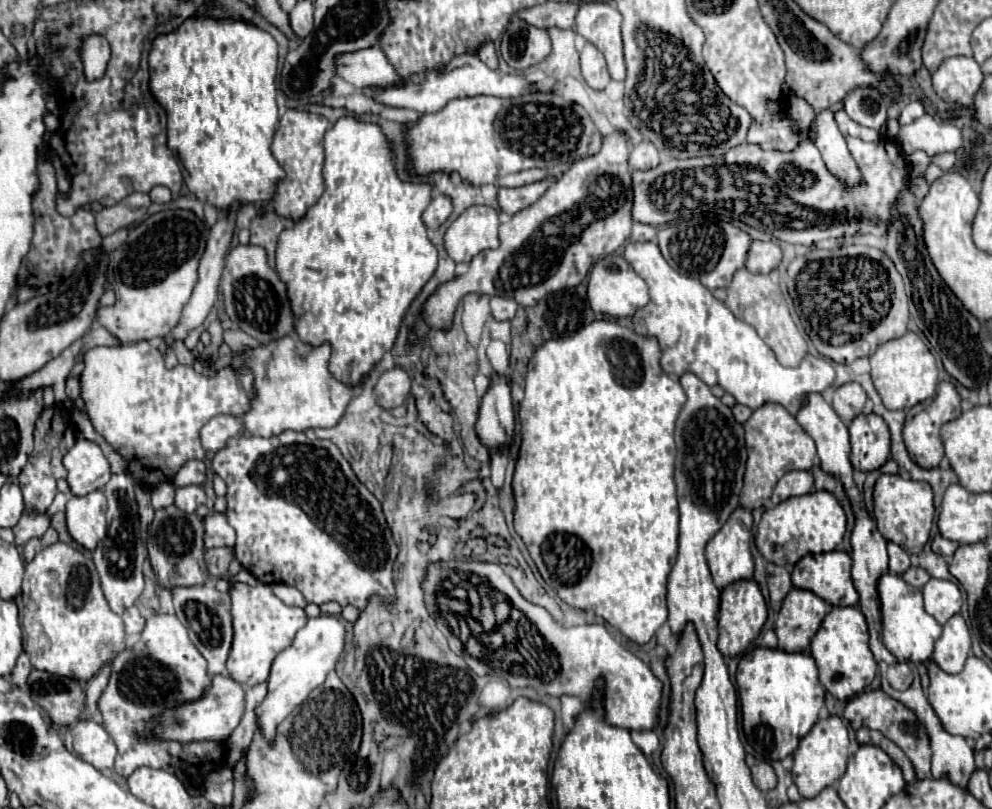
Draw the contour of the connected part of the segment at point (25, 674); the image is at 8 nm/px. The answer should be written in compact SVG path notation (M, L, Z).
M23 652L17 658L17 664L15 664L13 672L11 672L11 682L17 684L17 686L25 686L27 678L29 678L29 672L31 672L31 662L29 662L29 656Z

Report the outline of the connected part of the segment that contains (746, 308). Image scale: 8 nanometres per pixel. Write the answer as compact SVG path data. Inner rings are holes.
M747 268L737 270L737 274L733 276L731 284L727 286L727 300L725 306L743 322L751 324L757 334L771 346L771 350L775 352L777 360L783 366L799 366L799 362L805 358L807 354L807 342L803 340L803 336L799 334L787 302L779 290L779 284L771 278L771 276L763 276L763 274L753 274Z

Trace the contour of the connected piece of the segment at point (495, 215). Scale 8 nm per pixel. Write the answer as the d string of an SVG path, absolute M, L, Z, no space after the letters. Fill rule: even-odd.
M489 206L467 208L445 232L445 250L455 262L471 262L475 254L499 246L499 212Z

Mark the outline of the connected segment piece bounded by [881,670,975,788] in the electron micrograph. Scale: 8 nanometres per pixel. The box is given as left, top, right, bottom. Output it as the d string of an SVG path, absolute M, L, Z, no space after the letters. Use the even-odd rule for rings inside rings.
M881 670L881 686L883 686L883 690L885 690L891 698L895 698L897 702L909 706L909 710L913 710L913 712L917 714L917 720L925 726L925 732L927 732L927 736L929 736L929 746L931 746L931 774L933 774L933 778L943 778L943 776L947 776L953 784L965 788L969 776L971 776L973 770L975 770L973 748L967 744L967 740L965 740L963 736L953 736L953 734L945 732L945 728L941 726L941 720L935 716L935 712L933 712L933 708L931 708L927 696L925 696L925 692L923 692L923 688L921 688L919 676L915 674L913 684L911 684L905 692L899 692L899 690L893 690L893 688L889 686L889 682L885 680L885 672Z

